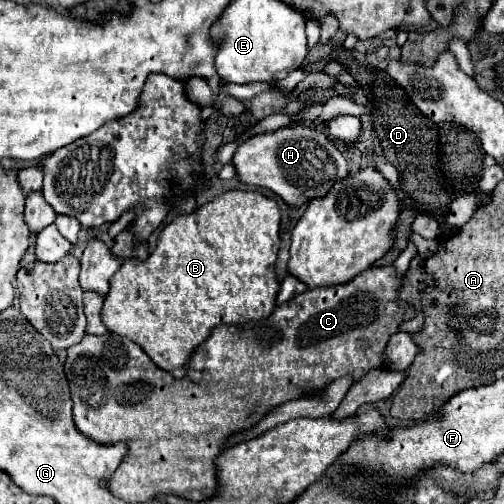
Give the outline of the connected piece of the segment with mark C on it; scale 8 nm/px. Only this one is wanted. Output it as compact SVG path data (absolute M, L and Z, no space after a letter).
M371 267L347 283L307 289L279 305L265 319L219 325L211 329L203 345L197 345L199 349L193 351L185 377L181 379L159 369L133 341L119 341L115 333L99 337L85 333L75 347L67 349L63 371L67 375L73 399L73 421L79 433L95 439L95 443L123 441L127 445L127 455L107 481L109 491L127 503L143 503L157 493L177 495L187 501L205 499L215 491L213 459L231 433L249 429L271 407L295 399L301 391L323 389L343 375L359 379L369 369L383 369L381 353L389 337L399 331L401 321L413 317L411 307L397 299L399 285L401 281L395 279L393 267Z

